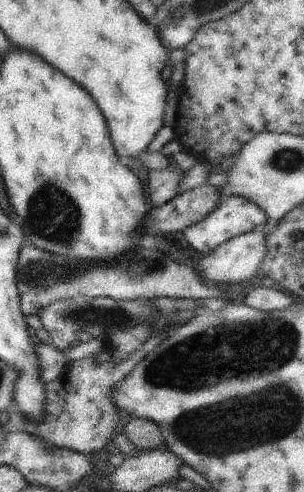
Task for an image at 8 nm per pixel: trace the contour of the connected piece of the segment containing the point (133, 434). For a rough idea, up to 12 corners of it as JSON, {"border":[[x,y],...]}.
{"border":[[147,418],[124,426],[142,452],[164,448],[161,428]]}

